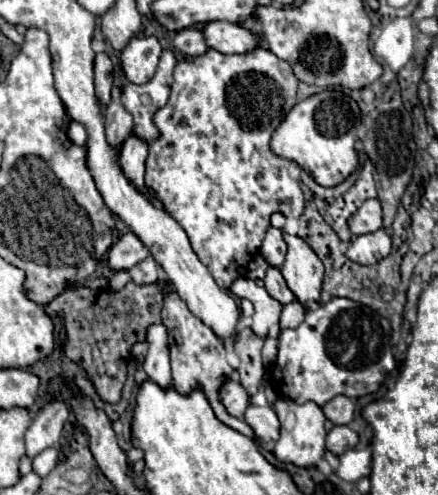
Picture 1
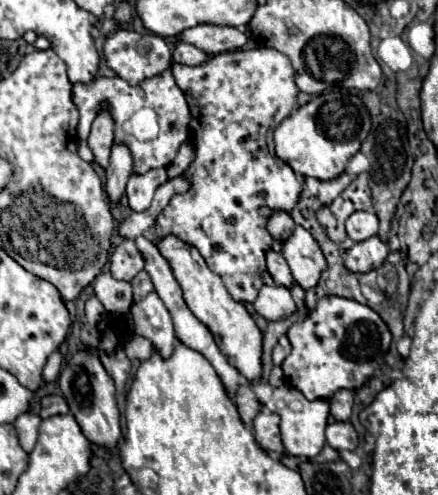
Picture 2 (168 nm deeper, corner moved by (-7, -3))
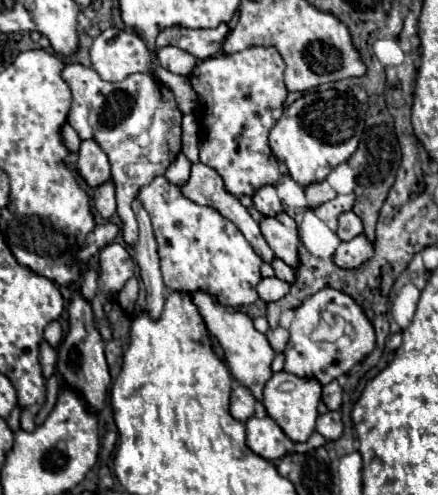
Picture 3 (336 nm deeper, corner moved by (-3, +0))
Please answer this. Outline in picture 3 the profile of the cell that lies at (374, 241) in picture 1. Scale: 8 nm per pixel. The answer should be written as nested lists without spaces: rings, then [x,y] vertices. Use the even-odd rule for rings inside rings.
[[[358,235],[352,241],[340,243],[332,259],[342,269],[356,269],[370,257],[372,257],[372,243],[364,235]]]

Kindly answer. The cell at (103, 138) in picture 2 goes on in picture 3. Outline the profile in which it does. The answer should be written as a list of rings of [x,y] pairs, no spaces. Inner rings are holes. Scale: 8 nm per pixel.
[[[88,139],[82,141],[80,151],[78,151],[78,161],[76,161],[78,175],[90,185],[90,187],[100,187],[110,179],[110,163],[104,151],[96,145],[96,141]]]

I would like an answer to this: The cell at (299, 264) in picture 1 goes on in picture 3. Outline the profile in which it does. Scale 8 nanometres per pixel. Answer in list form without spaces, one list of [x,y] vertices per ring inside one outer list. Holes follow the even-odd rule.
[[[278,213],[274,217],[260,217],[260,231],[274,255],[280,257],[286,265],[296,267],[298,259],[298,229],[296,221],[288,213]]]

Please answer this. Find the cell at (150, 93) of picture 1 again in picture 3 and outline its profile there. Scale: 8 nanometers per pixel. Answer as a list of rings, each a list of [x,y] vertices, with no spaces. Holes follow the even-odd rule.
[[[66,63],[62,79],[72,93],[68,123],[76,129],[80,139],[94,139],[108,155],[112,165],[112,183],[116,191],[118,217],[122,221],[122,235],[128,245],[136,243],[138,223],[132,211],[132,199],[138,189],[148,185],[156,175],[164,175],[168,165],[180,153],[180,123],[182,113],[168,87],[152,79],[148,73],[132,73],[124,81],[102,81],[94,69],[80,63]]]

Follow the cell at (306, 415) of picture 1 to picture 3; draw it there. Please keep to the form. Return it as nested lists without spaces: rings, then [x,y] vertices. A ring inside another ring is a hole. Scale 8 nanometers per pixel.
[[[280,371],[274,373],[264,387],[264,407],[268,411],[268,417],[272,417],[292,441],[308,441],[308,437],[314,433],[316,427],[320,395],[322,395],[322,385],[316,379],[296,377],[292,373]]]

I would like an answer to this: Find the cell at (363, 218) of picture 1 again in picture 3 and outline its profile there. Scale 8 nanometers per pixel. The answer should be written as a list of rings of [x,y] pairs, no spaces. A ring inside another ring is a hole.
[[[352,211],[348,213],[342,213],[338,217],[338,237],[342,241],[350,241],[354,239],[356,235],[362,235],[362,223],[360,223],[360,217]]]

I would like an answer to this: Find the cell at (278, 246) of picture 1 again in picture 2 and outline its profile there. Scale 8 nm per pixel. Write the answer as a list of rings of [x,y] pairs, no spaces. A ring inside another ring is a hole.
[[[276,212],[274,216],[268,218],[268,232],[274,240],[278,240],[280,244],[286,242],[294,230],[294,220],[290,218],[288,212]]]

